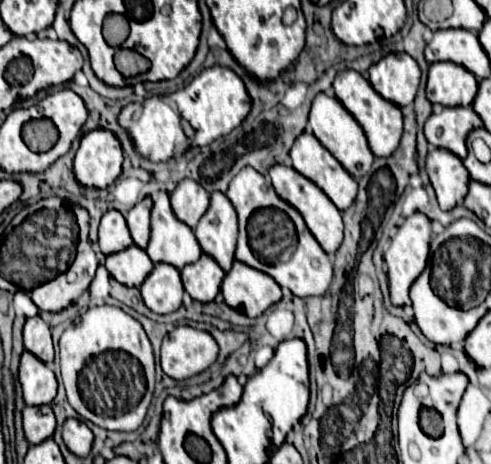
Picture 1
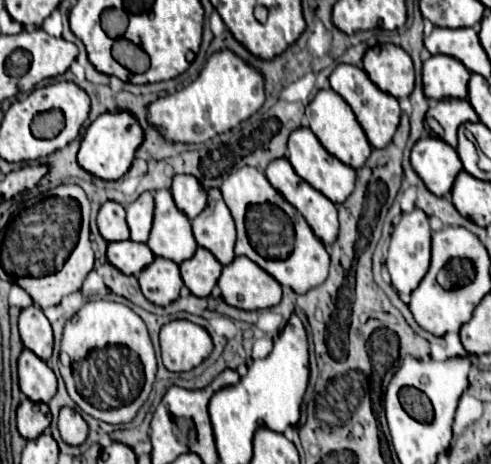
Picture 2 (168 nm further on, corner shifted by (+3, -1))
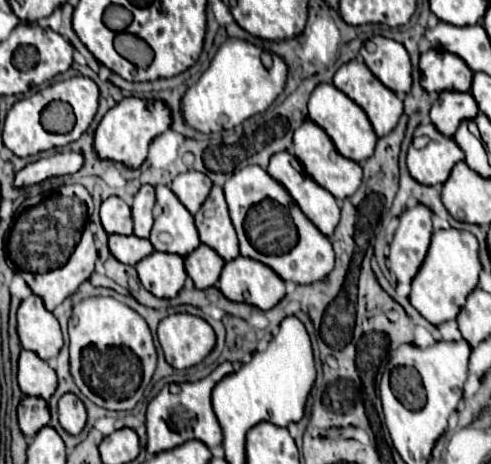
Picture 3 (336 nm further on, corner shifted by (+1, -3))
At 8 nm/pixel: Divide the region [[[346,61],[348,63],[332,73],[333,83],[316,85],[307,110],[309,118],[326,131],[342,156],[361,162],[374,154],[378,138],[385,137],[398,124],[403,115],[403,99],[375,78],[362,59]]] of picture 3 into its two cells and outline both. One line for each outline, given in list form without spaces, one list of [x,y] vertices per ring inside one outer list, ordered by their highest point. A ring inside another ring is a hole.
[[[346,59],[346,61],[348,63],[344,63],[336,73],[332,73],[333,84],[347,97],[350,97],[354,103],[364,109],[378,138],[385,137],[394,129],[401,115],[403,115],[402,97],[385,87],[378,78],[375,78],[375,75],[368,69],[362,59]]]
[[[324,82],[316,85],[307,103],[307,110],[309,118],[326,131],[342,156],[361,162],[374,154],[378,135],[376,135],[370,119],[362,107],[337,89],[333,83]]]

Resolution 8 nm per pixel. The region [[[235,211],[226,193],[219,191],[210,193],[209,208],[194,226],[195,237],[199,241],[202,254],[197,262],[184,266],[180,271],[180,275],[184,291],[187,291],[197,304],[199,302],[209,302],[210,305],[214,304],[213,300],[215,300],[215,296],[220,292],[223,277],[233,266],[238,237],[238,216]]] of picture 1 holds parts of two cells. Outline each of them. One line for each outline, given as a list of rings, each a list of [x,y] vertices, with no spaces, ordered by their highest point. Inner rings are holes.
[[[210,193],[209,208],[194,226],[202,253],[209,254],[224,272],[229,272],[235,261],[238,237],[238,216],[235,211],[226,193]]]
[[[202,253],[197,262],[187,264],[180,271],[184,291],[187,291],[195,303],[209,302],[214,304],[215,296],[220,292],[223,277],[223,268],[209,256]]]

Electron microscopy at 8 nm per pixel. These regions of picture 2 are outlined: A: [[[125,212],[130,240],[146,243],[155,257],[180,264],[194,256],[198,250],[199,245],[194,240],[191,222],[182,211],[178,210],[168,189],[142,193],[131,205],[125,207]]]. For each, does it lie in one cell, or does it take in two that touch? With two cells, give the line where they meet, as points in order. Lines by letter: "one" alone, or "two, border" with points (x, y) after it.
A: two, border (153, 193), (154, 207), (147, 242)

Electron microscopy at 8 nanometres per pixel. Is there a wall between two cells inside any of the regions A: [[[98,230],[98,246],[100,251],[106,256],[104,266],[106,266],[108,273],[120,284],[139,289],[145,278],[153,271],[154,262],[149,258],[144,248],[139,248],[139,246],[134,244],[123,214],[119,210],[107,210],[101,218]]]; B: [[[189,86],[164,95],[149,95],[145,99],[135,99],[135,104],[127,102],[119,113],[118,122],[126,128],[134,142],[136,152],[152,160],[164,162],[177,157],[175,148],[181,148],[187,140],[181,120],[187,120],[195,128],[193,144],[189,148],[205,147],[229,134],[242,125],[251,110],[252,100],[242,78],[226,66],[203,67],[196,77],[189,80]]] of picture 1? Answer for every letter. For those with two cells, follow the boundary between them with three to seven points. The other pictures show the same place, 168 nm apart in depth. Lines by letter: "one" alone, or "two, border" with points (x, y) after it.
A: two, border (133, 244), (131, 243), (123, 249), (109, 253), (106, 256)
B: one

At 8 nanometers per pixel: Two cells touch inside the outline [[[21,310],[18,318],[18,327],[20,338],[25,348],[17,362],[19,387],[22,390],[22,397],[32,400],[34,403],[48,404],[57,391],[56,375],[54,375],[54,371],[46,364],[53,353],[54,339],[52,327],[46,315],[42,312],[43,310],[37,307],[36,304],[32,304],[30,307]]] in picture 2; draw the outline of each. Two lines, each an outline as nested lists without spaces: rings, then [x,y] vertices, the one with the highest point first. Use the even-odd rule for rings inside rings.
[[[36,304],[21,310],[18,327],[25,349],[32,351],[32,354],[36,354],[42,361],[48,362],[52,356],[54,345],[53,331],[49,320]]]
[[[23,349],[17,362],[22,397],[34,403],[49,403],[57,389],[54,371],[32,351]]]

